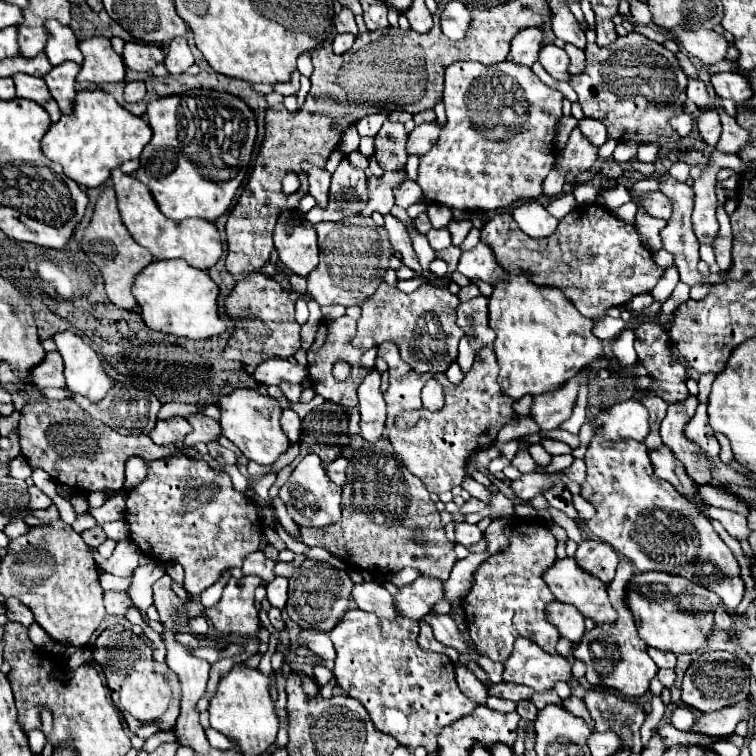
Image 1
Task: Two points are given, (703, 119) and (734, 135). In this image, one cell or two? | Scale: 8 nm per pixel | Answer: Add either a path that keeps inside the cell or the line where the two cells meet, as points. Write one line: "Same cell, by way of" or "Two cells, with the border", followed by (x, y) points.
Two cells, with the border (709, 107), (712, 110), (715, 110), (720, 115), (722, 125), (722, 133), (719, 142), (715, 147)

